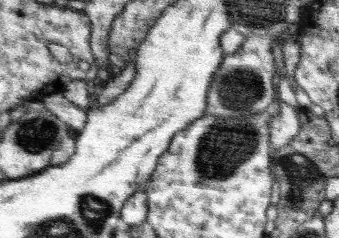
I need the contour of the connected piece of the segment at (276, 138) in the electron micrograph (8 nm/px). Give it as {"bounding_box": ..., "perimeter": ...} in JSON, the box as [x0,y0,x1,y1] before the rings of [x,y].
{"bounding_box":[271,101,301,151],"perimeter":[[[280,101],[280,112],[276,113],[271,122],[271,141],[276,151],[286,146],[286,143],[292,141],[300,132],[301,113],[300,107],[292,107],[284,101]]]}

